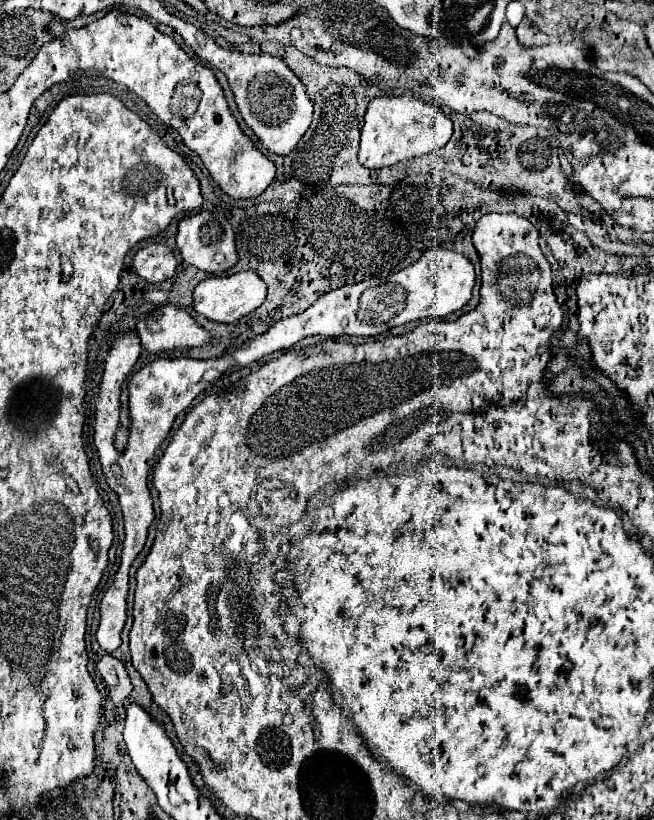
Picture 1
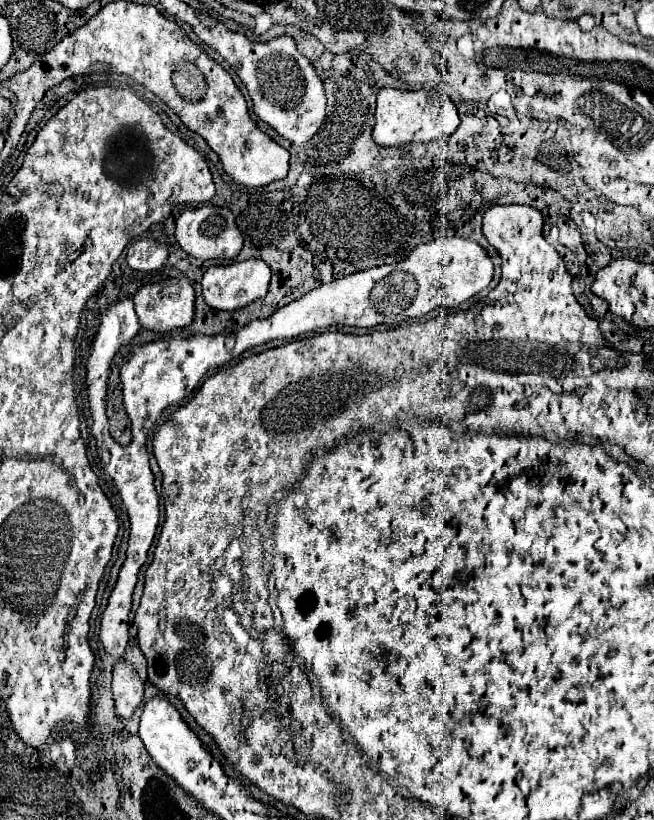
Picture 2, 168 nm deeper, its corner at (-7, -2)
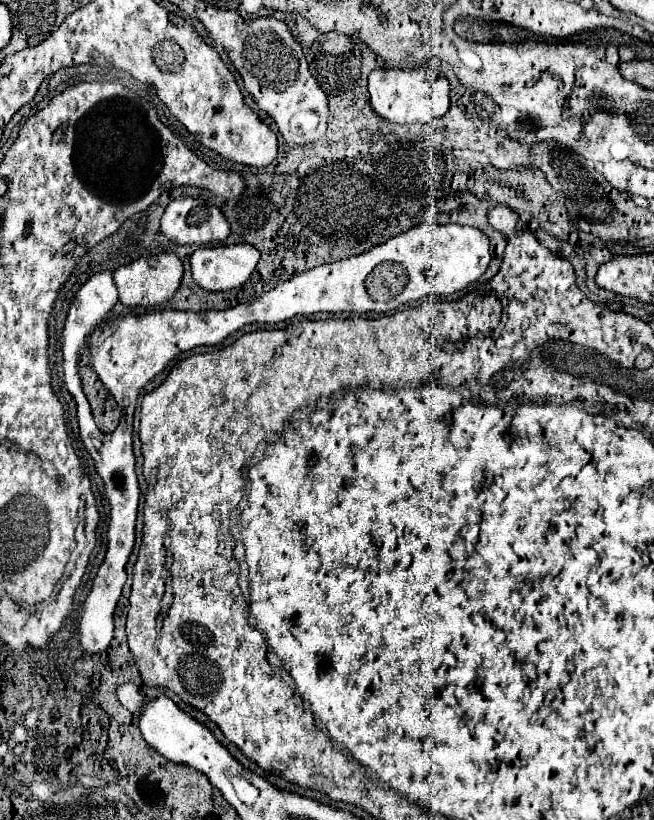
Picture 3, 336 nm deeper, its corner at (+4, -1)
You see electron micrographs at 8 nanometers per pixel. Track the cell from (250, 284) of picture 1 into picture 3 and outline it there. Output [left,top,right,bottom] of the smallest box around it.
[191,244,259,292]

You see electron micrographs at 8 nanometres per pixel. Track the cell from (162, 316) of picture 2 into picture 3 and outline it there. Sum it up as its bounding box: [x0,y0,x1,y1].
[113,254,183,308]

